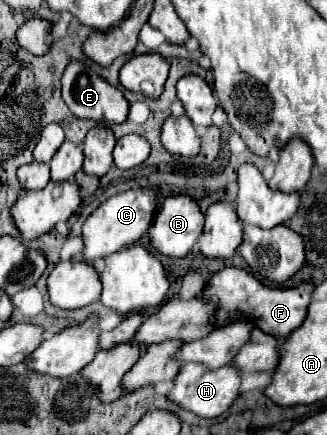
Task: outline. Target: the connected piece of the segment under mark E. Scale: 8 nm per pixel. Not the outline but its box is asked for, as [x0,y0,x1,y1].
[62,60,130,122]

